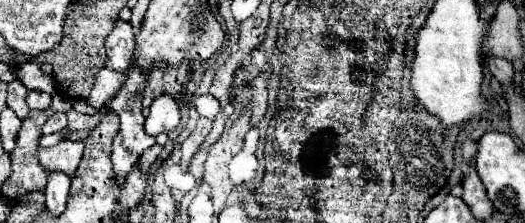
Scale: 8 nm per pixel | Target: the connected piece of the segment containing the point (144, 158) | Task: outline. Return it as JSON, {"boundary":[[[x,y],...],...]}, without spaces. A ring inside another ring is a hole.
{"boundary":[[[154,145],[154,147],[150,147],[146,153],[143,153],[143,155],[140,158],[140,168],[142,171],[149,171],[152,163],[160,157],[160,153],[162,153],[162,145]]]}

